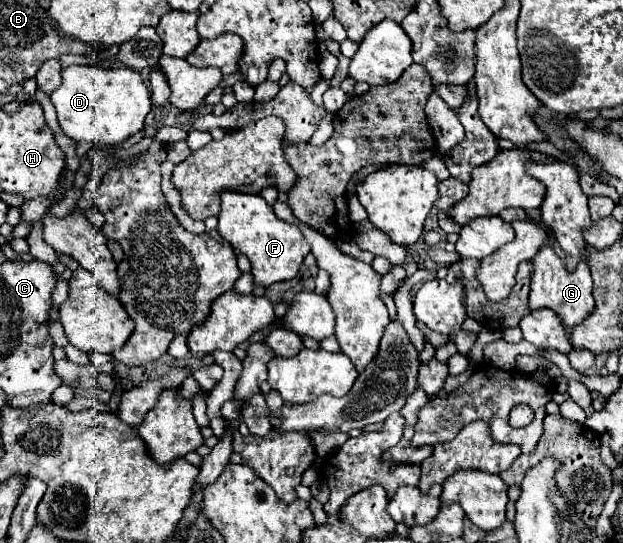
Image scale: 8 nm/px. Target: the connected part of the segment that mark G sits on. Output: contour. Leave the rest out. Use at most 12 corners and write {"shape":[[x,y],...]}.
{"shape":[[544,247],[534,259],[532,311],[552,309],[570,331],[594,311],[586,265],[574,273]]}

